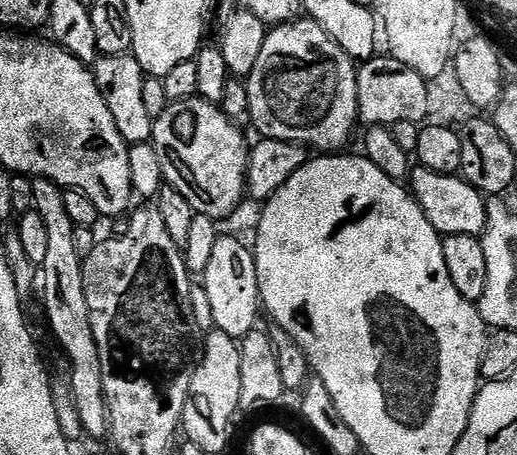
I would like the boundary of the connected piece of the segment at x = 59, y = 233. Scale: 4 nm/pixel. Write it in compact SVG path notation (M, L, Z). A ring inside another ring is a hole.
M33 179L35 189L35 205L33 210L43 217L47 224L47 261L39 264L39 275L43 282L39 287L41 299L45 302L45 311L49 314L49 327L53 330L53 335L57 338L59 346L65 350L65 355L69 358L69 392L73 394L75 409L79 413L81 430L86 436L93 439L105 439L109 434L109 410L105 404L105 394L103 393L103 369L99 361L99 347L95 345L95 333L91 333L91 317L87 313L87 293L83 293L83 257L79 249L75 249L75 233L71 217L67 214L67 201L65 191L58 187L51 179Z

